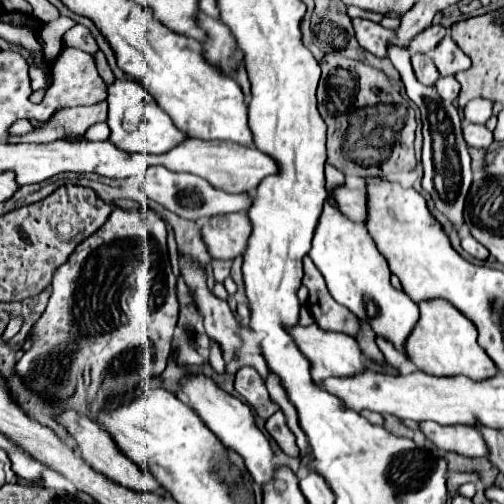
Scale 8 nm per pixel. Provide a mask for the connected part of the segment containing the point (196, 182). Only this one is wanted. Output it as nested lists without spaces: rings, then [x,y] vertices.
[[[153,166],[149,168],[145,176],[145,194],[165,206],[167,210],[175,212],[181,218],[189,220],[199,220],[199,218],[211,218],[217,214],[227,214],[227,212],[247,212],[253,204],[253,198],[249,194],[229,194],[213,188],[205,178],[193,176],[193,174],[177,174],[169,172],[167,168]]]

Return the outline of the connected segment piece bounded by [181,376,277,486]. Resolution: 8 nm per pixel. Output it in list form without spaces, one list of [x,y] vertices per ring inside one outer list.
[[[189,376],[189,378],[181,380],[181,392],[187,396],[189,404],[197,410],[201,420],[225,444],[225,448],[229,448],[231,452],[237,452],[243,458],[245,468],[249,470],[253,480],[261,486],[269,484],[269,480],[273,480],[273,472],[277,470],[277,466],[273,462],[275,454],[273,454],[273,448],[271,448],[269,440],[265,438],[265,434],[255,426],[251,408],[245,402],[241,402],[239,398],[223,392],[211,378],[205,378],[205,376]]]

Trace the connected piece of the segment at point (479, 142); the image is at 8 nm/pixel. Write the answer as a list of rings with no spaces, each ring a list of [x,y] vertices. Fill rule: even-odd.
[[[467,124],[465,128],[463,128],[463,136],[465,136],[465,142],[469,144],[469,146],[473,146],[473,148],[489,148],[491,144],[493,144],[493,134],[485,128],[485,126],[481,126],[481,124]]]

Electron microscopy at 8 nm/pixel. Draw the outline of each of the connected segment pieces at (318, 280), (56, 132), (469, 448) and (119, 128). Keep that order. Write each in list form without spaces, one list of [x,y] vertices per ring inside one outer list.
[[[305,256],[303,266],[305,266],[303,284],[309,288],[309,310],[315,322],[323,330],[335,330],[335,332],[345,332],[349,336],[357,336],[361,332],[359,320],[353,316],[353,312],[349,312],[345,306],[333,300],[321,272],[315,268],[309,256]]]
[[[107,102],[93,106],[75,106],[59,110],[45,126],[35,128],[35,132],[25,136],[9,136],[7,142],[53,142],[67,134],[83,134],[95,122],[105,122]]]
[[[421,422],[423,434],[447,452],[455,452],[467,458],[487,458],[489,448],[485,438],[473,426],[441,426],[435,422]]]
[[[115,80],[115,84],[111,84],[107,88],[109,96],[109,138],[107,142],[117,144],[117,148],[125,150],[125,152],[151,152],[151,154],[165,154],[169,152],[169,148],[175,148],[177,144],[181,144],[181,140],[189,138],[185,132],[181,132],[173,120],[159,108],[159,104],[155,104],[153,96],[149,94],[149,90],[143,84],[135,84],[135,80]]]

